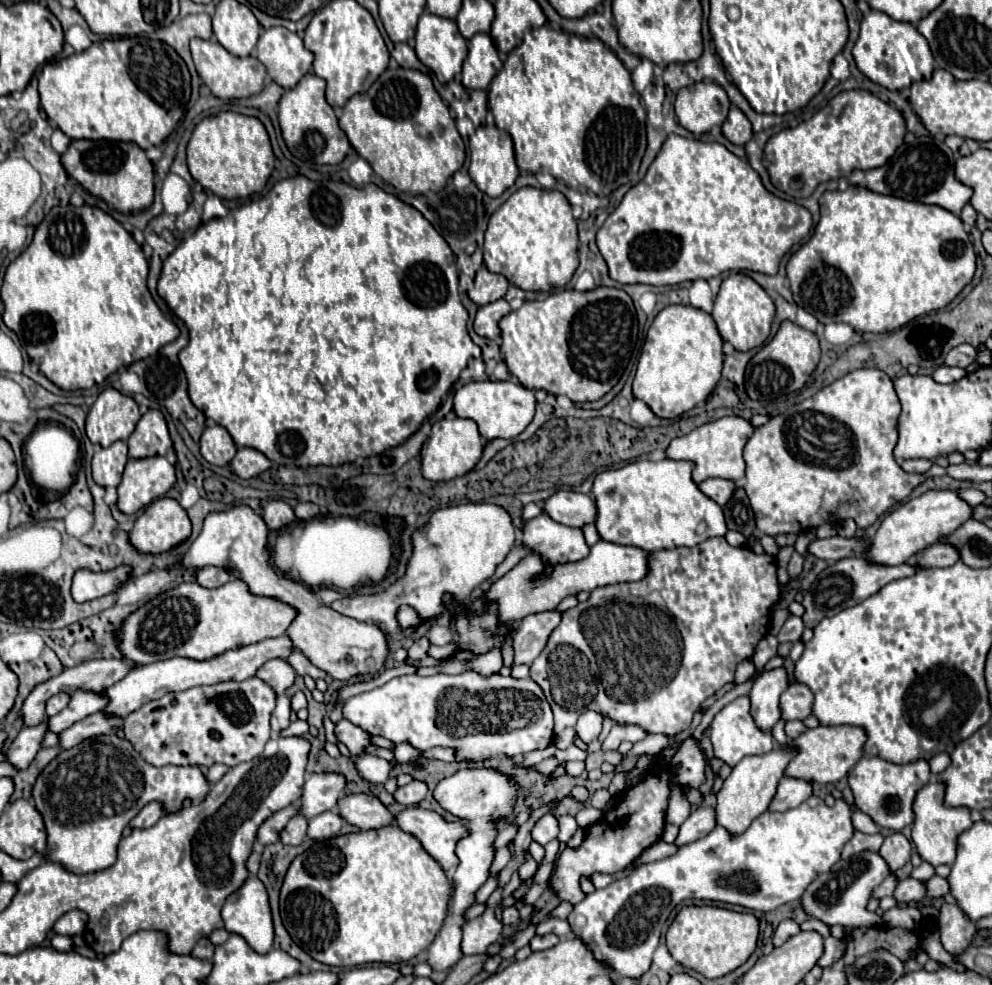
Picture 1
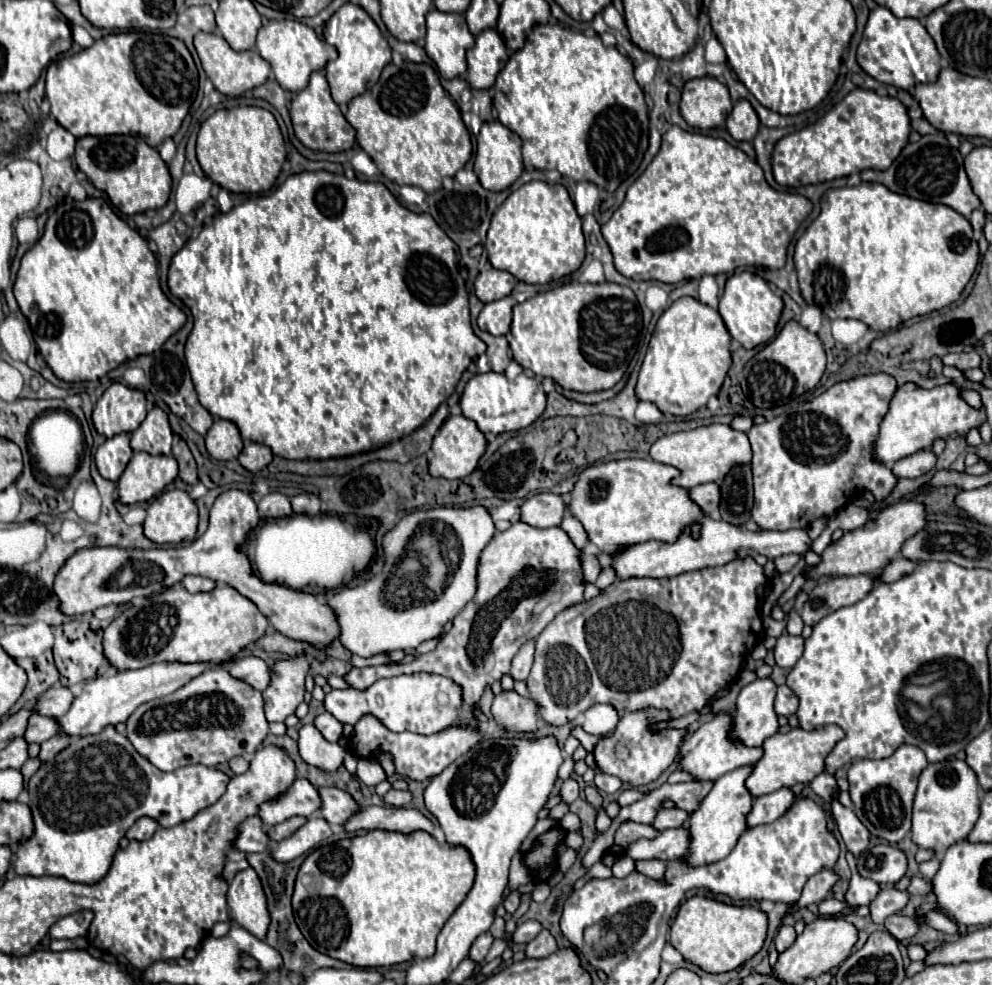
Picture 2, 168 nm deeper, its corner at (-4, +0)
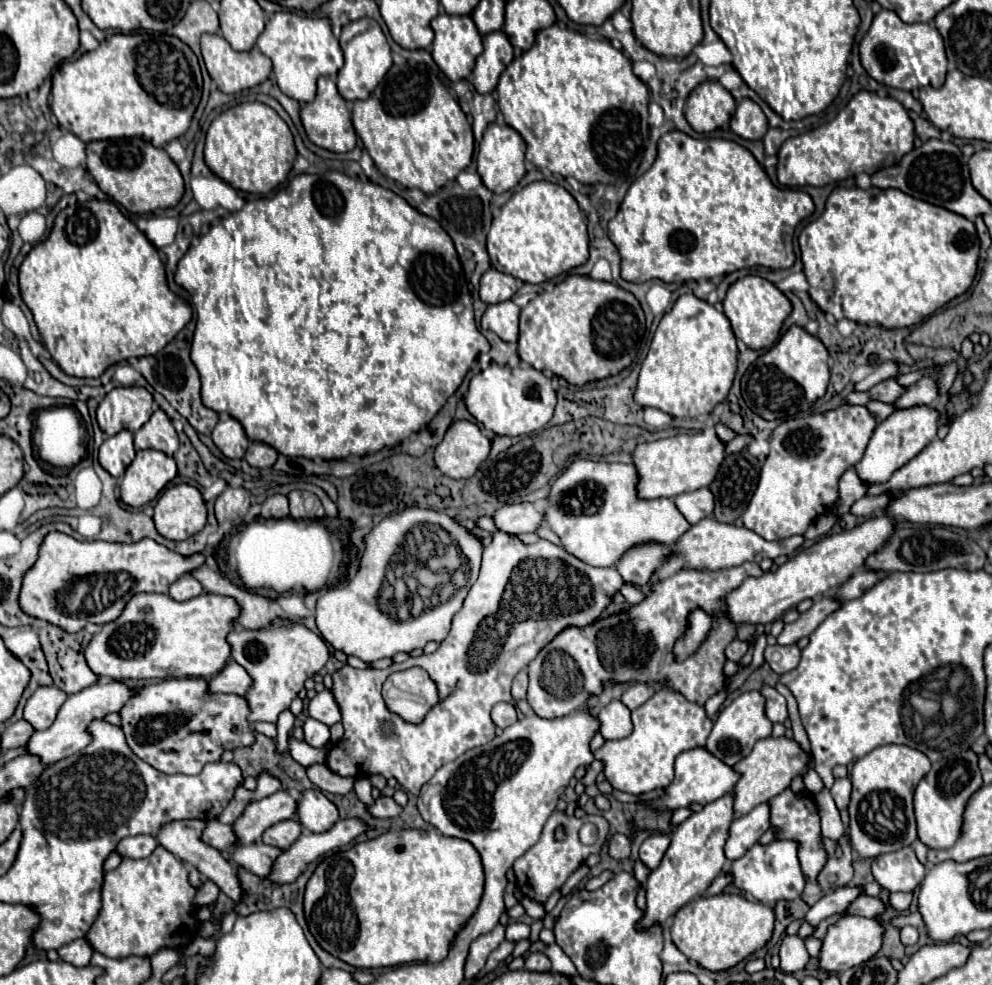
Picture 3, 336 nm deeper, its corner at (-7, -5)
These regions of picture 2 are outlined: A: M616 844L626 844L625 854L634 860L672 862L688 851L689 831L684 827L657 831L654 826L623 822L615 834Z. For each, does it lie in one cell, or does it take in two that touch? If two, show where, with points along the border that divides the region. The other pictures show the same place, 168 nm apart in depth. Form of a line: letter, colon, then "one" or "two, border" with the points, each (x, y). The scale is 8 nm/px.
A: two, border (659, 831), (651, 838), (642, 837), (625, 843)

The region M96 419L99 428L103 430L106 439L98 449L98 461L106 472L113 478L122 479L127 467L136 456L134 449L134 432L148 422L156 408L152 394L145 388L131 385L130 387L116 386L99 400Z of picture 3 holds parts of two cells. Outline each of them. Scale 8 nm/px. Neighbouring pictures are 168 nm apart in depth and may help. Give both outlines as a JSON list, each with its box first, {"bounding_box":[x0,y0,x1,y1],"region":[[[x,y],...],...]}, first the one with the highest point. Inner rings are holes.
[{"bounding_box":[96,386,156,437],"region":[[[116,386],[99,400],[96,419],[106,437],[122,430],[137,432],[148,422],[156,408],[152,394],[145,388]]]},{"bounding_box":[98,430,136,479],"region":[[[128,430],[106,437],[98,449],[98,461],[113,478],[122,479],[127,467],[136,456],[134,449],[134,433]]]}]

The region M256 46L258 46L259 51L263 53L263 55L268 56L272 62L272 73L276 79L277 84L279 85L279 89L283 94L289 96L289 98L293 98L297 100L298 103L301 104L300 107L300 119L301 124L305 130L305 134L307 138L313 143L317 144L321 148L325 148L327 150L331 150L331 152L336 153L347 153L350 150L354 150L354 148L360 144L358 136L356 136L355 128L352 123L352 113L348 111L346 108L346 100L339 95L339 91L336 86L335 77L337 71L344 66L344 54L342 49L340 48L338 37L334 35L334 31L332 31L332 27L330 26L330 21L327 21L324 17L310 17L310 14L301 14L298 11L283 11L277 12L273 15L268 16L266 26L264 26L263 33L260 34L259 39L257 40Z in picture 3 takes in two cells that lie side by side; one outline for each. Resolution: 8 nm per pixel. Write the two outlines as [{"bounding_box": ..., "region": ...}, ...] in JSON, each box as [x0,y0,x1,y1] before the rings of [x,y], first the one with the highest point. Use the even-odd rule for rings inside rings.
[{"bounding_box":[256,11,344,104],"region":[[[298,11],[277,12],[268,16],[256,46],[272,62],[272,73],[283,94],[304,104],[317,95],[319,77],[335,77],[344,66],[344,54],[330,21],[324,17],[310,17]]]},{"bounding_box":[300,77,360,153],"region":[[[319,77],[317,95],[312,102],[301,104],[300,119],[307,138],[321,148],[336,153],[347,153],[360,144],[352,123],[352,113],[346,108],[346,100],[339,95],[335,78]]]}]

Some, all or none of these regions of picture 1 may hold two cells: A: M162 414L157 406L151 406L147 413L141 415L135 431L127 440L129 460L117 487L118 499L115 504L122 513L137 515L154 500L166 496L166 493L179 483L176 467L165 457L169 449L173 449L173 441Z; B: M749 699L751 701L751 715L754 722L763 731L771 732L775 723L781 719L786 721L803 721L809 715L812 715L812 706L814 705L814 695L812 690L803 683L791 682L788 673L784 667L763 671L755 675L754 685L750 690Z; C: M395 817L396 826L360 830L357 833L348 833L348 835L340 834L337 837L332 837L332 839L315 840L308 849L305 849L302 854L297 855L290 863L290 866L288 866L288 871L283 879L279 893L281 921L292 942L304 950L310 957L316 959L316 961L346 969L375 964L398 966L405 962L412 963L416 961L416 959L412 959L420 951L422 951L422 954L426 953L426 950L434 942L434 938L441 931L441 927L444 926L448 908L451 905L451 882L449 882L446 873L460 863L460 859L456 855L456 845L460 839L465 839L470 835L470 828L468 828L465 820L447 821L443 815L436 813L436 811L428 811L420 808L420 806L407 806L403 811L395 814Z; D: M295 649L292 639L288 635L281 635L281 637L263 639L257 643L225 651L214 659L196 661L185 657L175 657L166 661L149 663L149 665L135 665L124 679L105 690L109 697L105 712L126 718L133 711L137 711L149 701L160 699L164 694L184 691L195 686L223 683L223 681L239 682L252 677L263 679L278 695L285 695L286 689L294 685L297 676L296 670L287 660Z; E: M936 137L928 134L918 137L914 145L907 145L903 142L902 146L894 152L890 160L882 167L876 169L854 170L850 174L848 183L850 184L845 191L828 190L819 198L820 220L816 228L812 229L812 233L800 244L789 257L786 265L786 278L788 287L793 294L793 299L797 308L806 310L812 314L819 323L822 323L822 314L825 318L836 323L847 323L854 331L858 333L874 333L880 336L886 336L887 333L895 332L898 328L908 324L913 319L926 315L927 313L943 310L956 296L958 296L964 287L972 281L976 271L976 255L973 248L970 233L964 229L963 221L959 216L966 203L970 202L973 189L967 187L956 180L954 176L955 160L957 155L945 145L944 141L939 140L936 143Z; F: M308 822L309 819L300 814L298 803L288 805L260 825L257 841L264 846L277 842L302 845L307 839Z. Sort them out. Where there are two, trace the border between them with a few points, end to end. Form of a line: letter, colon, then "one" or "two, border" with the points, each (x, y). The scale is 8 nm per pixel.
A: two, border (164, 456), (156, 454), (143, 458), (129, 458)
B: two, border (790, 681), (779, 698), (782, 716)
C: two, border (396, 826), (398, 825), (403, 830), (409, 832), (446, 872)
D: two, border (286, 660), (284, 658), (270, 658), (255, 673), (255, 676)
E: two, border (850, 185), (864, 186), (881, 194), (899, 196), (907, 200), (936, 204), (958, 216)
F: two, border (299, 814), (296, 814), (280, 831), (279, 841)

